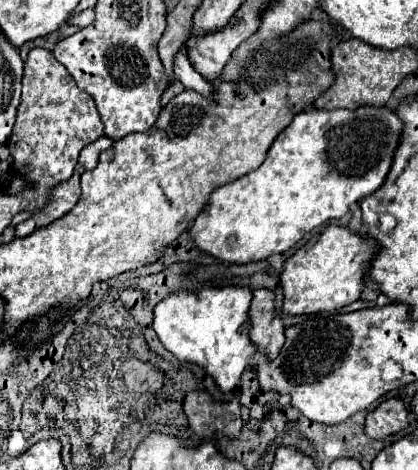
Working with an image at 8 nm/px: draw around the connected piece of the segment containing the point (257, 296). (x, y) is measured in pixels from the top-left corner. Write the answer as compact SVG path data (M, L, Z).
M258 288L252 294L250 340L258 346L258 350L266 352L270 358L276 358L284 344L284 324L274 310L274 292L268 288Z

